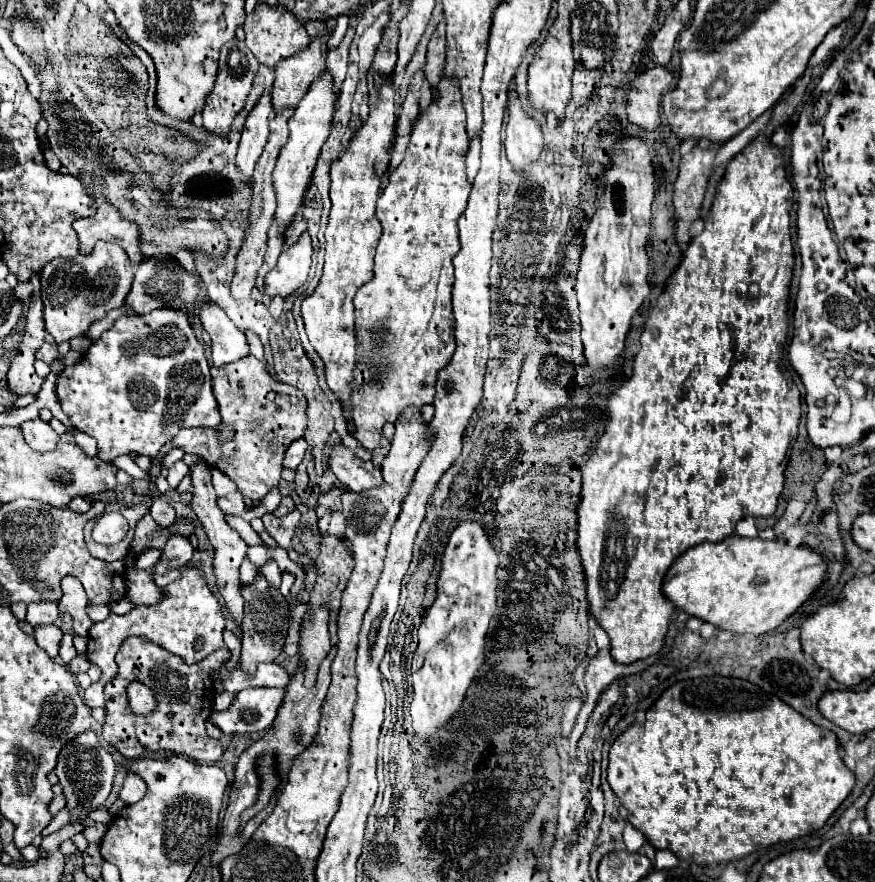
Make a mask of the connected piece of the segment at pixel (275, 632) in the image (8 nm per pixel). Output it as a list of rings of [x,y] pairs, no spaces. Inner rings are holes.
[[[259,573],[253,583],[241,585],[241,593],[245,599],[245,613],[243,613],[243,651],[241,651],[241,667],[247,673],[253,673],[259,661],[279,661],[283,655],[283,643],[289,627],[289,603],[281,595],[279,589],[271,587],[265,577]]]

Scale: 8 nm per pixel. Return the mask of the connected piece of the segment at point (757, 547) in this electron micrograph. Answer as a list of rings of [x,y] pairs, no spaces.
[[[731,535],[719,543],[701,543],[687,549],[673,561],[663,577],[663,595],[679,609],[691,617],[715,625],[721,631],[731,631],[733,635],[763,635],[777,629],[789,615],[793,615],[809,595],[823,583],[827,565],[825,561],[807,547],[789,547],[785,541],[763,541],[743,539]]]

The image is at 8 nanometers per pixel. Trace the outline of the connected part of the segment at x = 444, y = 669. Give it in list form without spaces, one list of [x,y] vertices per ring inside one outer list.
[[[461,521],[451,533],[445,551],[441,555],[441,571],[437,577],[437,597],[429,611],[425,613],[419,627],[419,645],[411,663],[411,681],[413,681],[413,701],[411,701],[411,717],[413,727],[423,741],[427,741],[433,733],[445,727],[445,721],[451,719],[451,711],[459,711],[465,691],[475,679],[477,669],[485,661],[485,635],[489,629],[489,621],[497,611],[497,553],[489,543],[483,527],[473,521]]]

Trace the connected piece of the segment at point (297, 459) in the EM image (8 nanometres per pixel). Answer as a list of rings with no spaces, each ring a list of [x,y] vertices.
[[[297,439],[289,445],[287,453],[285,453],[285,459],[283,459],[283,465],[287,469],[297,469],[297,465],[303,461],[305,457],[305,451],[307,451],[307,443],[303,439]]]

